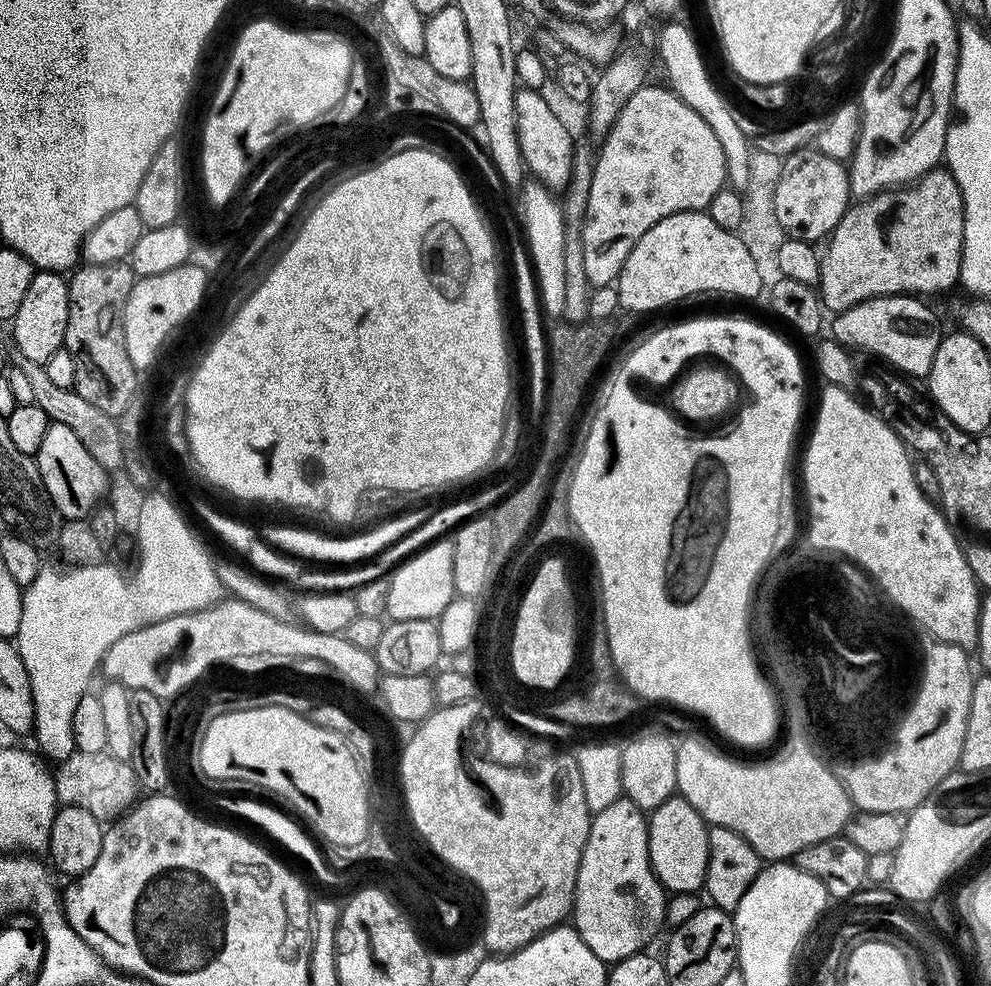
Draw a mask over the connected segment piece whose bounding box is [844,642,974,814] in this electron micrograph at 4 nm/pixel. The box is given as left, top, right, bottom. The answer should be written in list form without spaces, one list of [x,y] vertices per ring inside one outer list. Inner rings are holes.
[[[932,642],[924,652],[924,673],[920,676],[920,689],[916,697],[911,697],[907,705],[899,743],[895,751],[889,752],[879,763],[860,765],[844,783],[848,789],[848,798],[861,812],[903,812],[905,814],[917,808],[925,798],[952,772],[957,771],[962,742],[966,738],[968,715],[972,705],[972,664],[968,661],[969,653],[963,648],[943,642]]]

